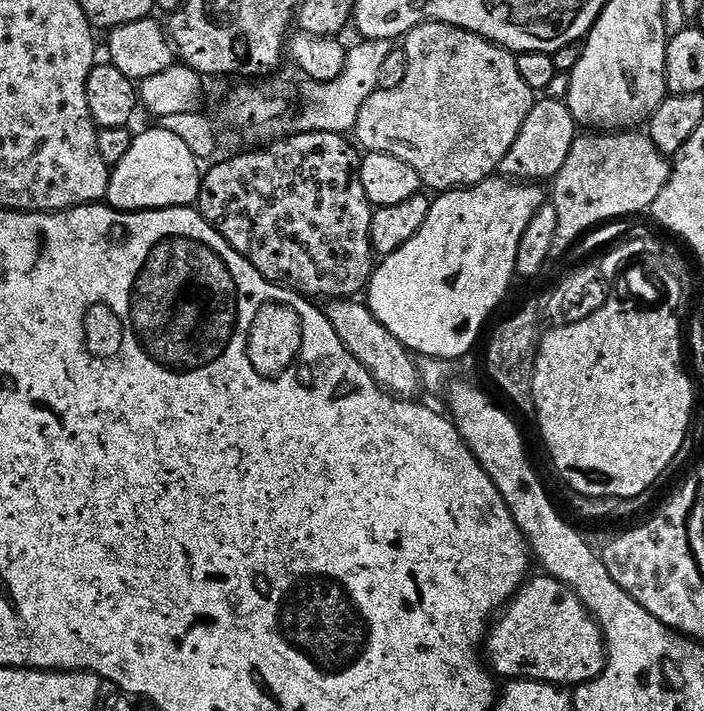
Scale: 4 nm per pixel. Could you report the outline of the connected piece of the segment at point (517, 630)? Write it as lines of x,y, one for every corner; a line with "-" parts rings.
547,574
533,575
531,578
524,581
520,585
520,589
515,596
504,605
502,611
491,621
486,637
486,664
489,669
497,677
505,676
505,681
515,682
517,680
538,680
546,684
554,684
557,686
579,686
596,680
602,673
604,673
604,666
606,663
606,653
604,650
604,636
600,632
600,628
596,624
595,618
584,609
584,604
571,592
565,584
558,582
553,576

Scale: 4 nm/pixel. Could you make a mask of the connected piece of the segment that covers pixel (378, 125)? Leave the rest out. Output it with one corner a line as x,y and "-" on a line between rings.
423,24
403,37
402,51
406,54
406,78
402,78
402,86
394,86
394,90
379,89
370,98
366,98
366,106
358,114
358,122
354,129
354,140
365,153
377,152
390,154
390,158
398,158
398,162
406,162
406,166
414,166
421,185
425,189
436,188
437,193
472,188
476,184
489,179
499,169
502,158
506,158
506,150
514,146
514,138
518,138
518,130
522,130
522,122
526,122
526,114
530,114
534,103
534,94
526,82
522,82
522,74
518,74
516,56
507,48
483,40
478,34
455,28
449,24

